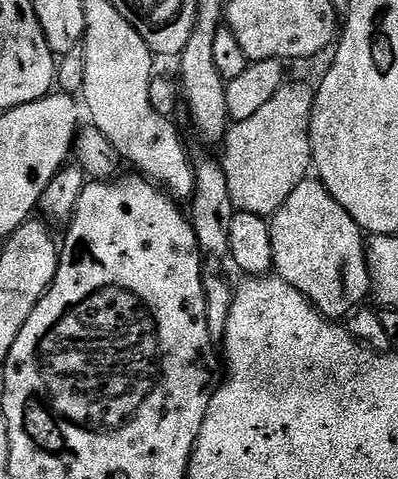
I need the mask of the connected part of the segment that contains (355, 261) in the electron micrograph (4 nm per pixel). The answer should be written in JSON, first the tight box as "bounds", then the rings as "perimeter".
{"bounds":[270,181,371,319],"perimeter":[[[302,181],[274,214],[270,230],[273,272],[303,293],[322,316],[345,319],[365,302],[365,297],[371,296],[364,230],[336,203],[321,181]]]}

